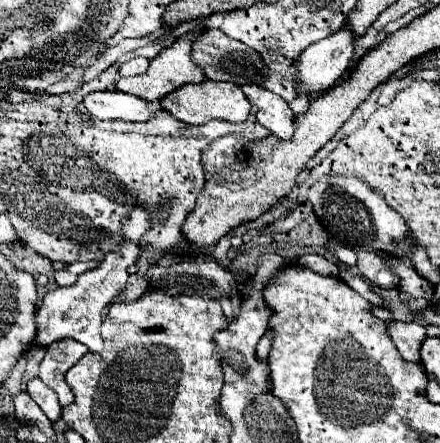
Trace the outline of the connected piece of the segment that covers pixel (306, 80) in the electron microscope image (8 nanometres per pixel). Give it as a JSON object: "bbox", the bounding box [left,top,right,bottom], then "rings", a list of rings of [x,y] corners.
{"bbox":[299,25,355,93],"rings":[[[343,25],[337,33],[329,35],[307,47],[299,57],[299,93],[321,93],[335,85],[335,81],[349,69],[355,55],[355,33],[351,25]]]}

